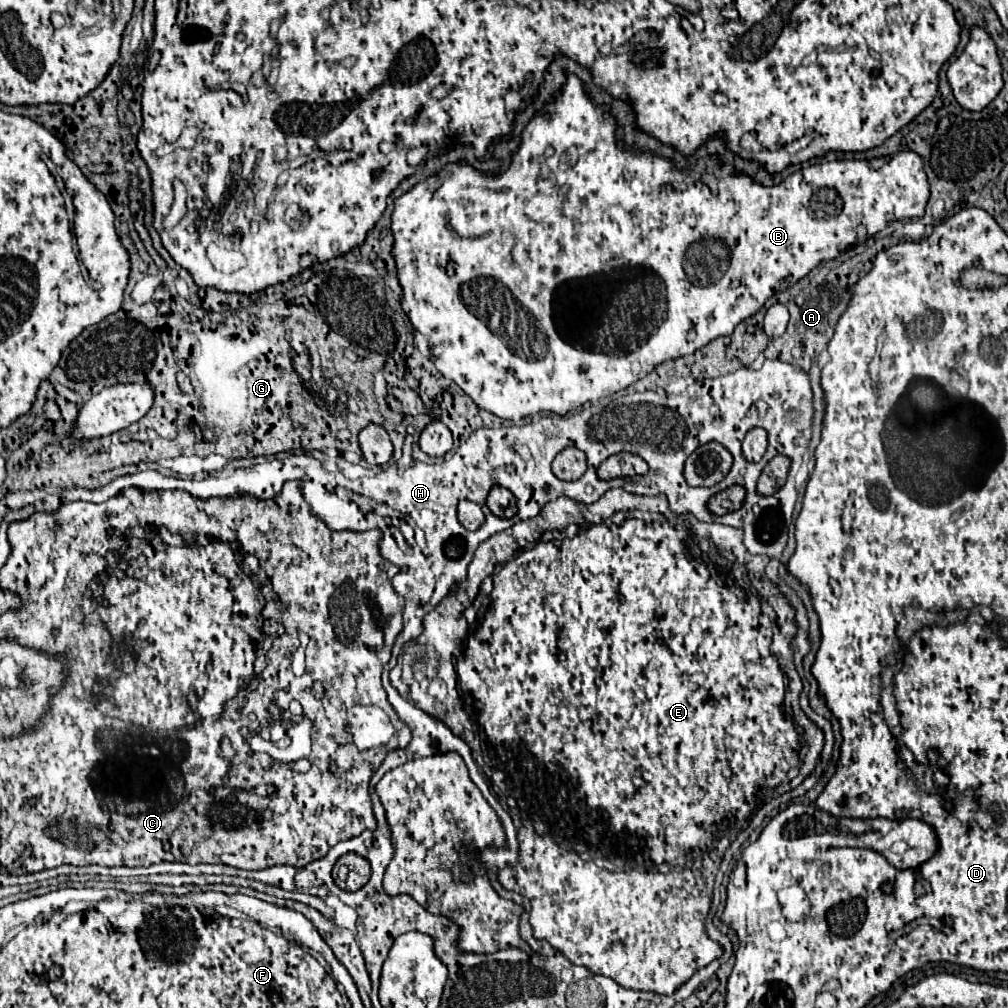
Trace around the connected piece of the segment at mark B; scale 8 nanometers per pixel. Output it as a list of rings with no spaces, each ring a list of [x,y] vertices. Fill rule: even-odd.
[[[575,75],[567,77],[565,87],[561,89],[561,97],[545,109],[549,111],[549,115],[535,115],[525,127],[523,145],[513,155],[511,167],[501,177],[485,177],[479,171],[457,163],[451,173],[443,173],[443,177],[431,177],[401,195],[395,201],[393,211],[393,255],[397,261],[397,277],[403,287],[403,311],[409,315],[413,327],[429,337],[433,349],[431,359],[435,367],[447,379],[455,381],[481,409],[487,409],[501,419],[531,417],[539,411],[565,415],[587,401],[607,397],[625,389],[625,373],[631,371],[633,361],[641,363],[643,373],[651,373],[663,361],[691,355],[697,349],[705,347],[709,341],[731,335],[741,321],[765,307],[767,299],[775,291],[783,291],[789,285],[795,285],[821,261],[831,261],[839,257],[841,251],[863,243],[869,235],[885,229],[891,221],[923,217],[929,199],[929,181],[923,169],[923,161],[913,151],[899,151],[879,169],[873,169],[867,161],[845,159],[833,163],[819,163],[793,173],[775,187],[761,187],[753,183],[751,177],[737,177],[733,175],[733,169],[729,165],[721,165],[721,177],[713,187],[701,181],[689,185],[689,175],[677,171],[671,161],[647,153],[633,153],[621,149],[615,141],[615,121],[609,117],[605,107],[597,107],[591,103],[589,97],[585,97],[583,83]],[[571,147],[577,147],[579,151],[579,159],[575,157],[575,161],[569,161],[567,149]],[[543,165],[549,167],[553,179],[541,177]],[[671,181],[679,181],[679,187],[669,185],[667,191],[659,191],[663,183]],[[521,305],[529,309],[531,317],[521,315]]]

